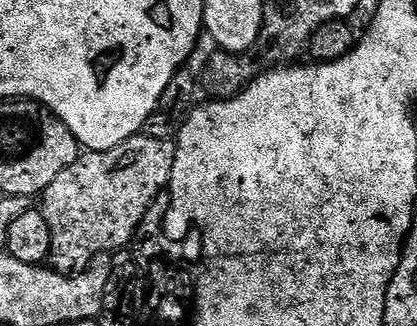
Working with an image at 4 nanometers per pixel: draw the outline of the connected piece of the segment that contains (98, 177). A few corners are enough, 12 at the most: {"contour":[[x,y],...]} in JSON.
{"contour":[[174,140],[80,152],[41,195],[50,268],[126,250]]}

